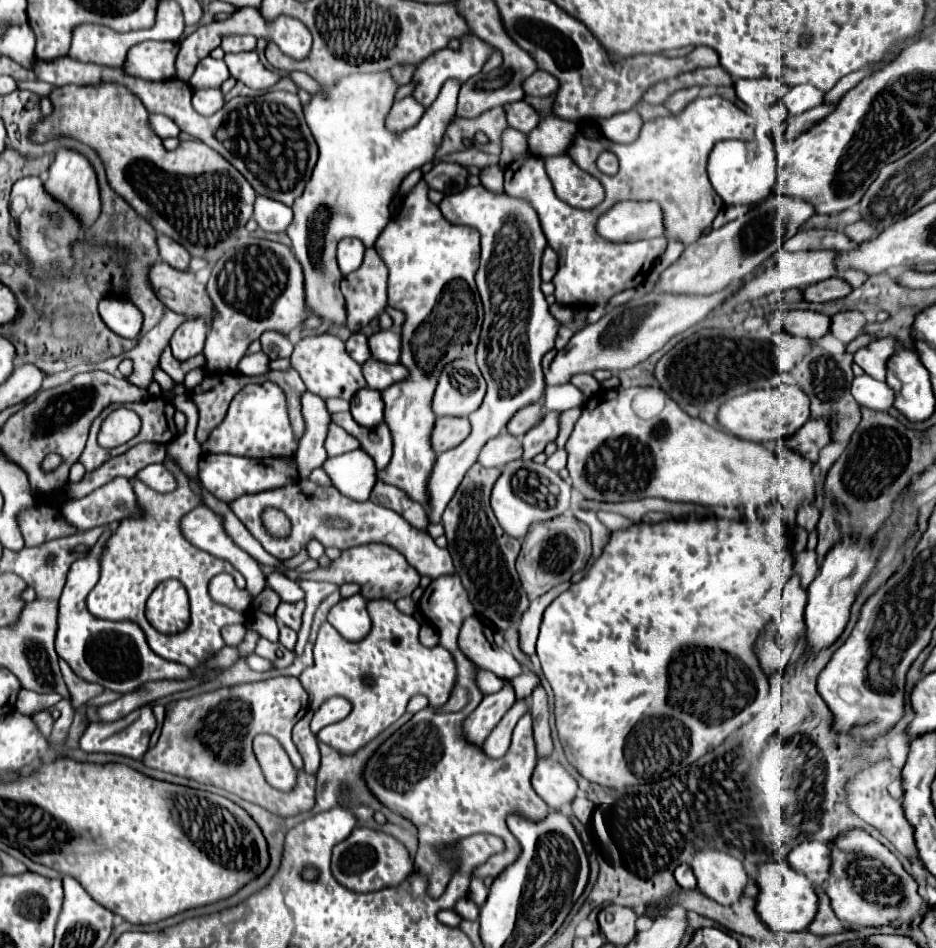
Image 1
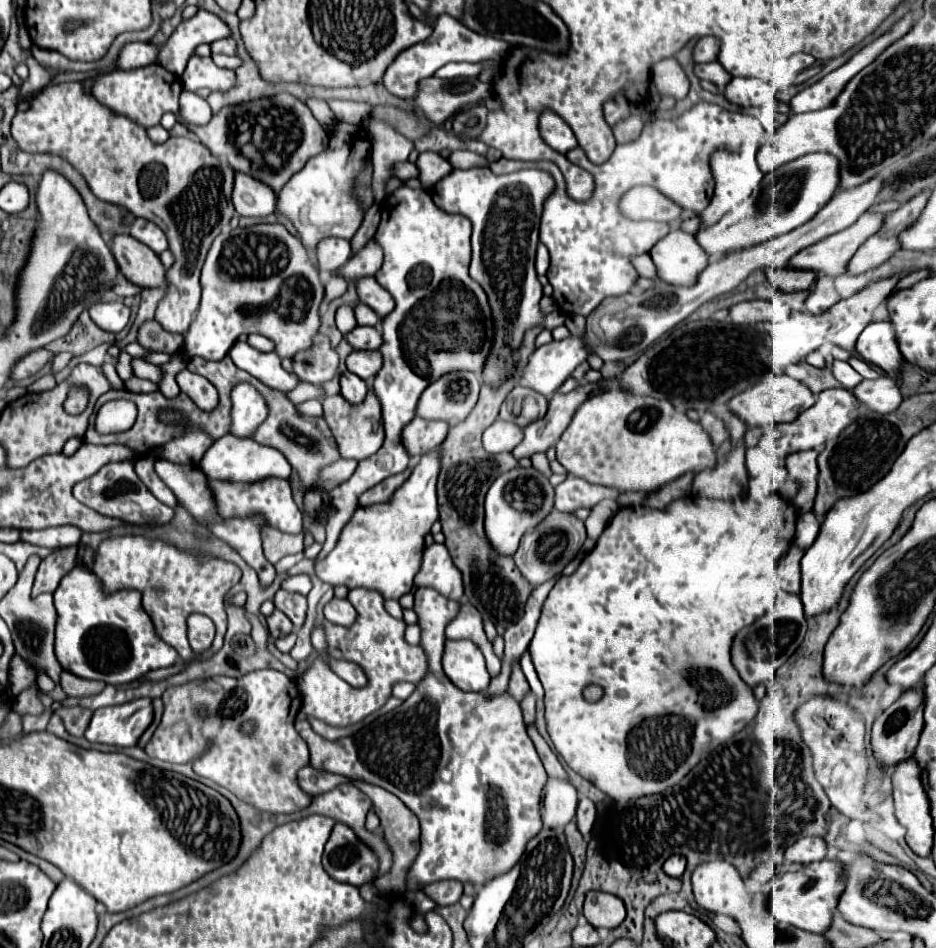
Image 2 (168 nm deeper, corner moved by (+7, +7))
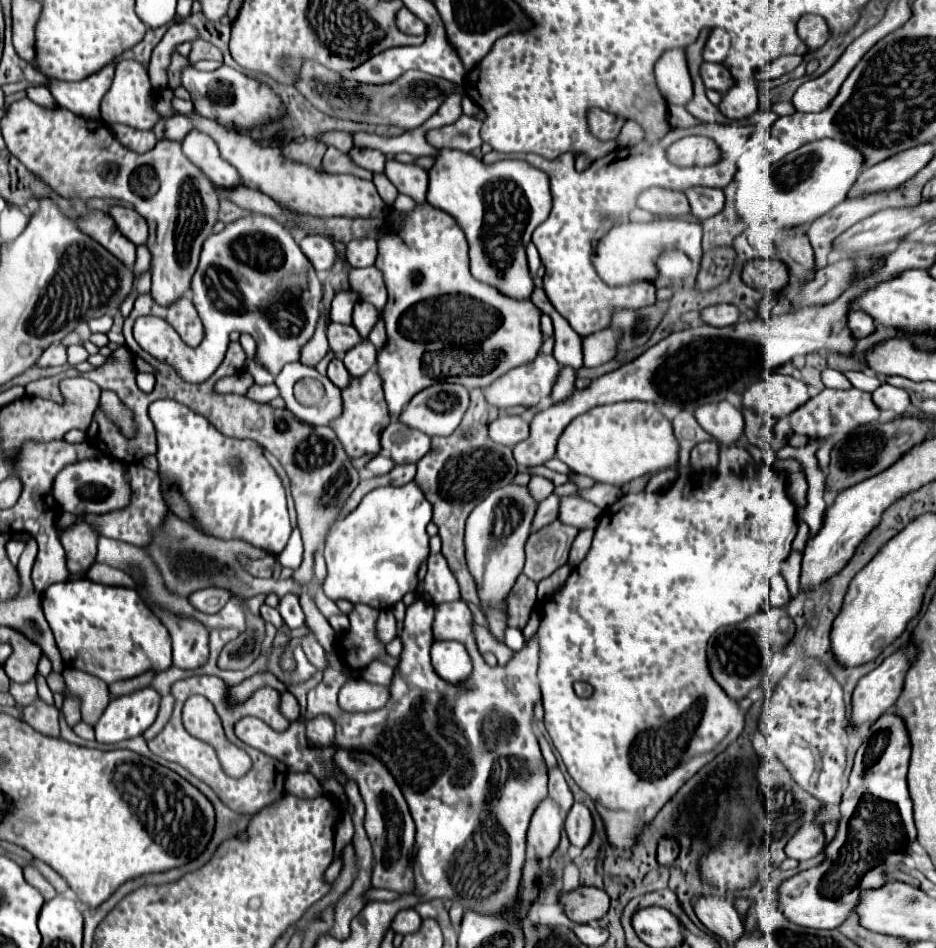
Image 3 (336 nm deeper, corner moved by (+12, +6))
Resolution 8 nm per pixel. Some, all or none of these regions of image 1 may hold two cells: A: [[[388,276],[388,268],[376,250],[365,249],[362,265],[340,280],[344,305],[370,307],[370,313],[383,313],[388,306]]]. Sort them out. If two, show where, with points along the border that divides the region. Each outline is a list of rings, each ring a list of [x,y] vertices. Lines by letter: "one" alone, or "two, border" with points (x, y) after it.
A: one

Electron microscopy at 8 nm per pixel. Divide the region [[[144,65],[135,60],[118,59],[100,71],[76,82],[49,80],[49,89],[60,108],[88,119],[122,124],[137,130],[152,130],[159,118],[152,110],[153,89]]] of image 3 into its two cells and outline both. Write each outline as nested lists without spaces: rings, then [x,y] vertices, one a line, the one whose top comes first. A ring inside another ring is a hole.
[[[124,58],[116,61],[115,77],[100,105],[103,122],[122,124],[137,130],[152,130],[159,118],[155,110],[152,110],[153,89],[148,74],[148,70],[138,61]]]
[[[116,62],[76,82],[49,80],[49,89],[60,108],[88,119],[101,120],[101,101],[115,77]]]

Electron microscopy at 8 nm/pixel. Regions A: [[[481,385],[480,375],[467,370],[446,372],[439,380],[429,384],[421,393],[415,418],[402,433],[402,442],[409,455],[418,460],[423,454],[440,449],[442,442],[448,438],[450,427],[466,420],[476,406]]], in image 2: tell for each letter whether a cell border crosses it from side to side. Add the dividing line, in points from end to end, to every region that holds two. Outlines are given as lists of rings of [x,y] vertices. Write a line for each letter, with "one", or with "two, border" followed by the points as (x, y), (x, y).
A: two, border (416, 415), (429, 419), (442, 419), (450, 426)

